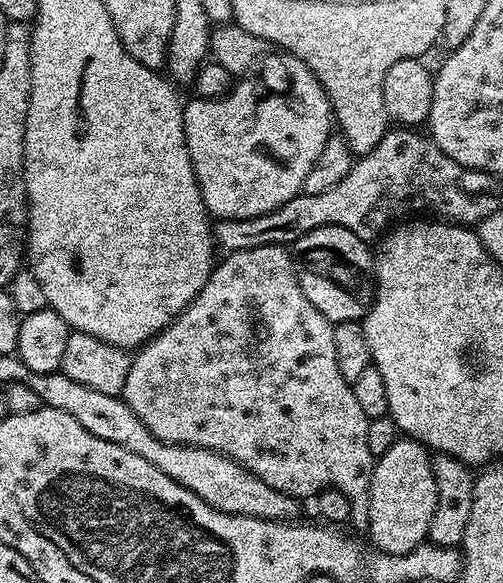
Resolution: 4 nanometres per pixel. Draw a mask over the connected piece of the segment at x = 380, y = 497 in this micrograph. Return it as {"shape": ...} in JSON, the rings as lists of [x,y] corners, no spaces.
{"shape":[[[405,436],[399,437],[396,444],[392,444],[392,448],[388,448],[388,452],[384,452],[384,456],[377,458],[374,464],[374,471],[372,472],[372,484],[370,485],[370,495],[368,496],[368,520],[370,521],[370,528],[368,537],[374,541],[373,549],[379,554],[391,554],[392,556],[404,556],[408,552],[412,552],[412,548],[421,546],[423,542],[430,537],[430,525],[432,524],[432,516],[436,512],[436,504],[438,503],[438,489],[436,488],[436,476],[430,467],[430,460],[432,454],[426,447],[421,446],[419,442],[414,441],[413,438]]]}

